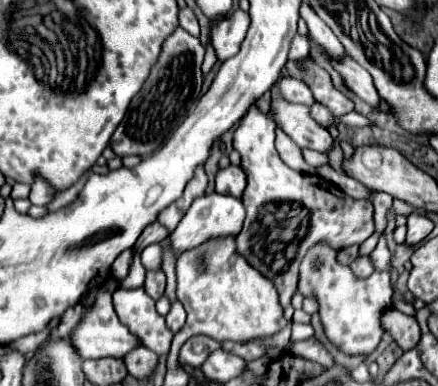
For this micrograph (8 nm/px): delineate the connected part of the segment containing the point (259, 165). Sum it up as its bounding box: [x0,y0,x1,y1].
[233,105,375,305]

